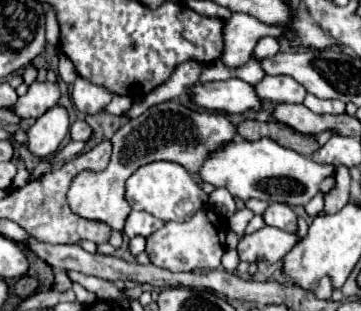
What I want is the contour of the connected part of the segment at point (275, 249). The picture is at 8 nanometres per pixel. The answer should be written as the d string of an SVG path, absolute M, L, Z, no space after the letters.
M262 227L260 231L252 233L252 235L244 235L236 247L238 257L242 251L240 261L246 263L266 263L272 265L276 261L280 261L286 253L290 253L290 249L300 241L298 233L286 233L282 229L274 229L274 227Z

